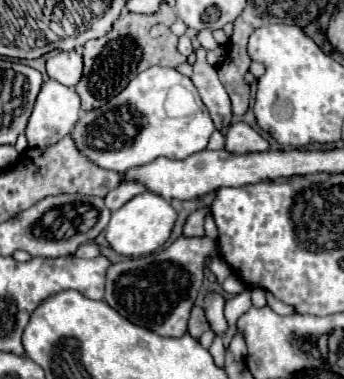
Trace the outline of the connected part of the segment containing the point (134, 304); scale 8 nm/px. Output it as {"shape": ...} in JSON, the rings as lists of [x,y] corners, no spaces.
{"shape":[[[180,236],[162,252],[112,264],[106,274],[106,302],[126,320],[148,328],[164,338],[178,338],[188,332],[190,310],[204,282],[206,260],[218,256],[218,244],[206,236]]]}

